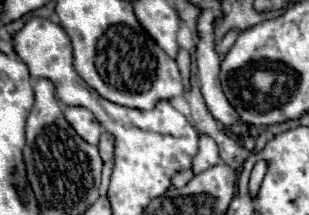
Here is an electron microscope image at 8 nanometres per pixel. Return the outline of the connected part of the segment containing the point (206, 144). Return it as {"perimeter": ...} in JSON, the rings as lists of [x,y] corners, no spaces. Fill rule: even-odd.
{"perimeter":[[[201,134],[199,136],[199,152],[193,158],[193,174],[197,176],[199,172],[203,172],[203,170],[207,170],[219,162],[221,162],[221,158],[217,152],[217,144],[209,136]]]}

